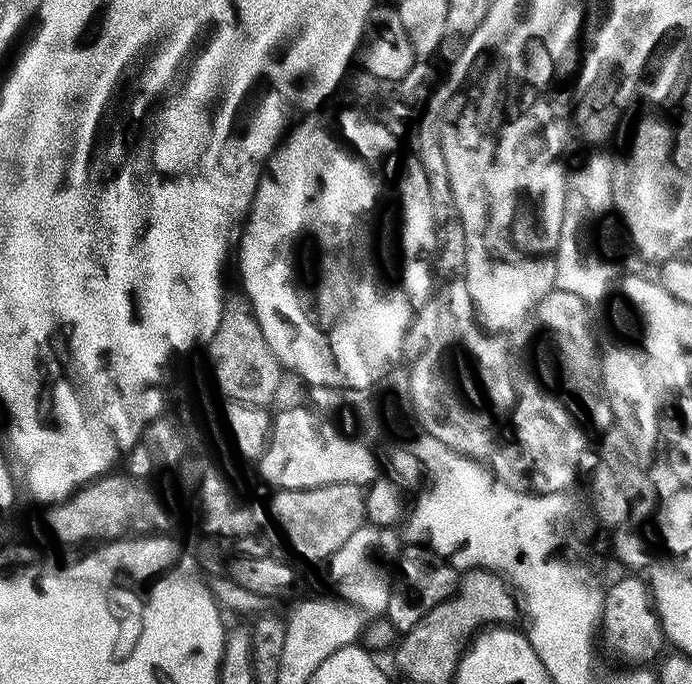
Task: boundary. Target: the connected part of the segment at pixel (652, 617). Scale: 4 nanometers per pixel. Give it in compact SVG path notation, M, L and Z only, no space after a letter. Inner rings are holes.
M620 574L609 588L603 589L604 604L600 608L601 645L614 656L632 664L646 664L658 652L658 638L664 636L660 616L652 603L648 581L640 574Z

